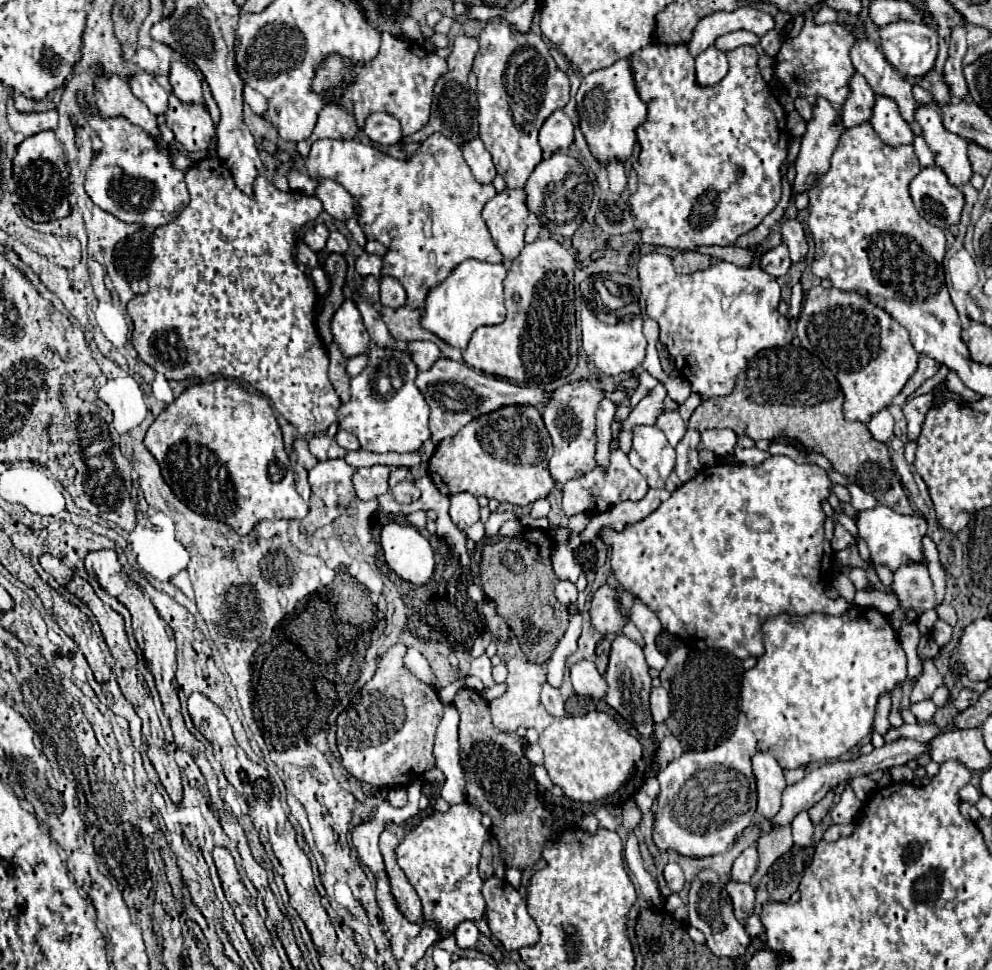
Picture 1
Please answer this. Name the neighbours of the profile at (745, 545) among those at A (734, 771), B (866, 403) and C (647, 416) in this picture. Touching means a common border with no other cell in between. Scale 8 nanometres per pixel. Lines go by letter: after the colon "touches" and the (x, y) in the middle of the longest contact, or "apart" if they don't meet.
A: touches (795, 616)
B: apart
C: apart

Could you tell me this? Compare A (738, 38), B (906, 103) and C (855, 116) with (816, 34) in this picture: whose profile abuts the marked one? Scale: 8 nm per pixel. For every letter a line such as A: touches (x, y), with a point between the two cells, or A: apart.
A: apart
B: touches (850, 55)
C: touches (847, 95)

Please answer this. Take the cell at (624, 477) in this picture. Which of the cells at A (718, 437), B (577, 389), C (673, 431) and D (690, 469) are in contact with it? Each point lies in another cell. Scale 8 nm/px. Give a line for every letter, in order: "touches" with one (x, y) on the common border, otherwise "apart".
A: apart
B: touches (580, 476)
C: apart
D: apart

